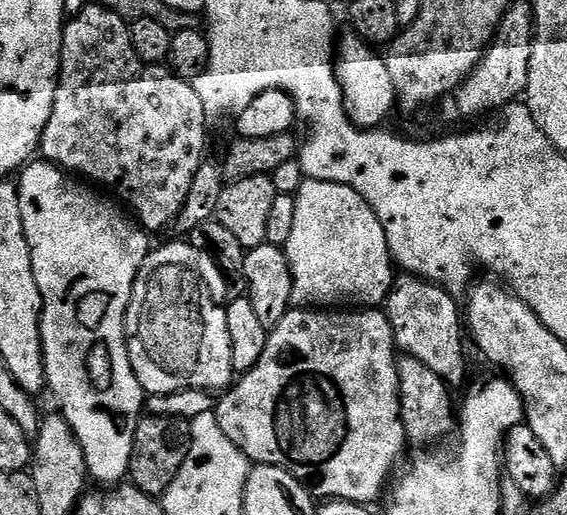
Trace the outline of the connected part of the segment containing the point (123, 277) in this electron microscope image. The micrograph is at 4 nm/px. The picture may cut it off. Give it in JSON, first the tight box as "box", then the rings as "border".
{"box":[16,158,151,486],"border":[[[44,158],[34,159],[26,164],[20,176],[21,180],[16,181],[17,192],[20,194],[19,210],[23,214],[23,230],[31,250],[35,282],[39,282],[39,294],[41,295],[41,341],[43,342],[43,358],[45,359],[45,383],[48,391],[50,393],[53,391],[57,395],[57,404],[61,407],[58,408],[60,415],[64,416],[65,421],[71,426],[75,438],[79,438],[79,446],[83,446],[83,454],[90,477],[101,483],[98,485],[117,486],[124,481],[121,479],[126,479],[129,476],[133,447],[137,437],[137,425],[143,419],[143,409],[147,404],[147,393],[141,388],[141,383],[129,357],[129,341],[125,338],[125,315],[127,314],[127,306],[131,302],[131,294],[137,276],[141,273],[141,267],[145,265],[145,260],[151,251],[151,243],[149,244],[151,236],[132,215],[125,216],[126,209],[120,203],[117,203],[118,205],[112,204],[108,200],[108,198],[110,199],[108,195],[102,194],[96,187],[82,182],[76,175],[66,172],[56,164],[50,164]]]}

